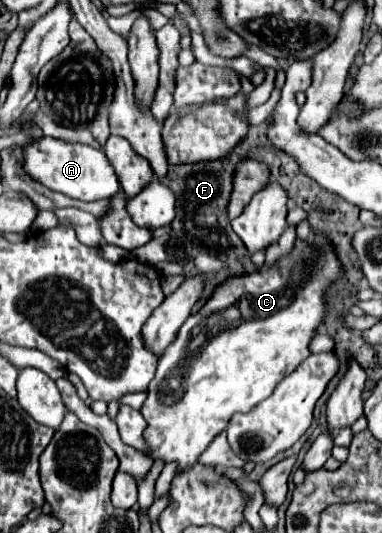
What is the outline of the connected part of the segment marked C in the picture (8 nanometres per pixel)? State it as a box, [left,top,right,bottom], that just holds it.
[140,235,340,473]

